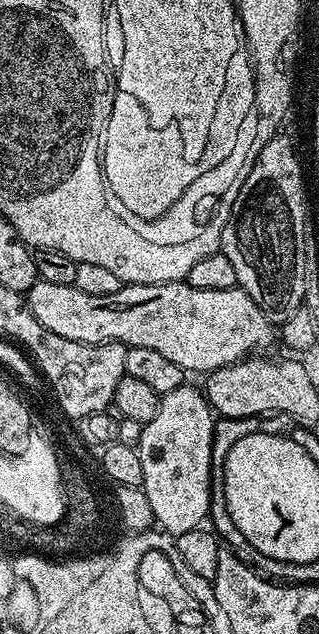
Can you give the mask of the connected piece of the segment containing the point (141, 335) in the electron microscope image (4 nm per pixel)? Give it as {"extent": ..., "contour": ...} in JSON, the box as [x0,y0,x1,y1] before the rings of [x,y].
{"extent":[27,279,275,374],"contour":[[[38,279],[27,293],[27,303],[29,309],[35,314],[35,318],[39,318],[39,322],[43,326],[47,326],[47,330],[51,330],[51,334],[59,334],[59,338],[71,338],[75,342],[83,342],[84,344],[124,344],[126,348],[147,346],[147,350],[159,350],[159,354],[166,356],[170,362],[175,362],[175,366],[179,366],[187,374],[193,374],[193,372],[208,374],[217,368],[222,368],[224,364],[234,364],[246,359],[250,354],[256,353],[253,352],[256,348],[267,347],[272,342],[273,336],[275,340],[275,328],[273,330],[272,326],[269,325],[270,317],[239,287],[228,288],[227,290],[199,290],[184,282],[178,282],[176,284],[127,284],[118,287],[118,289],[118,292],[109,292],[106,296],[96,296],[93,292],[84,292],[81,286],[71,284],[55,286],[55,282]]]}

